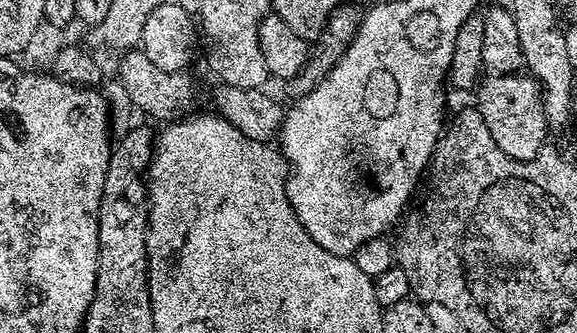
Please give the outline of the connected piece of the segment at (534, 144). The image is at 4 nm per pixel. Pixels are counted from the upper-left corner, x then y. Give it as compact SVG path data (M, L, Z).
M507 74L488 77L477 86L476 107L488 131L492 131L492 139L496 139L496 147L500 147L504 155L517 161L532 160L547 144L548 126L544 115L541 85L529 75Z

